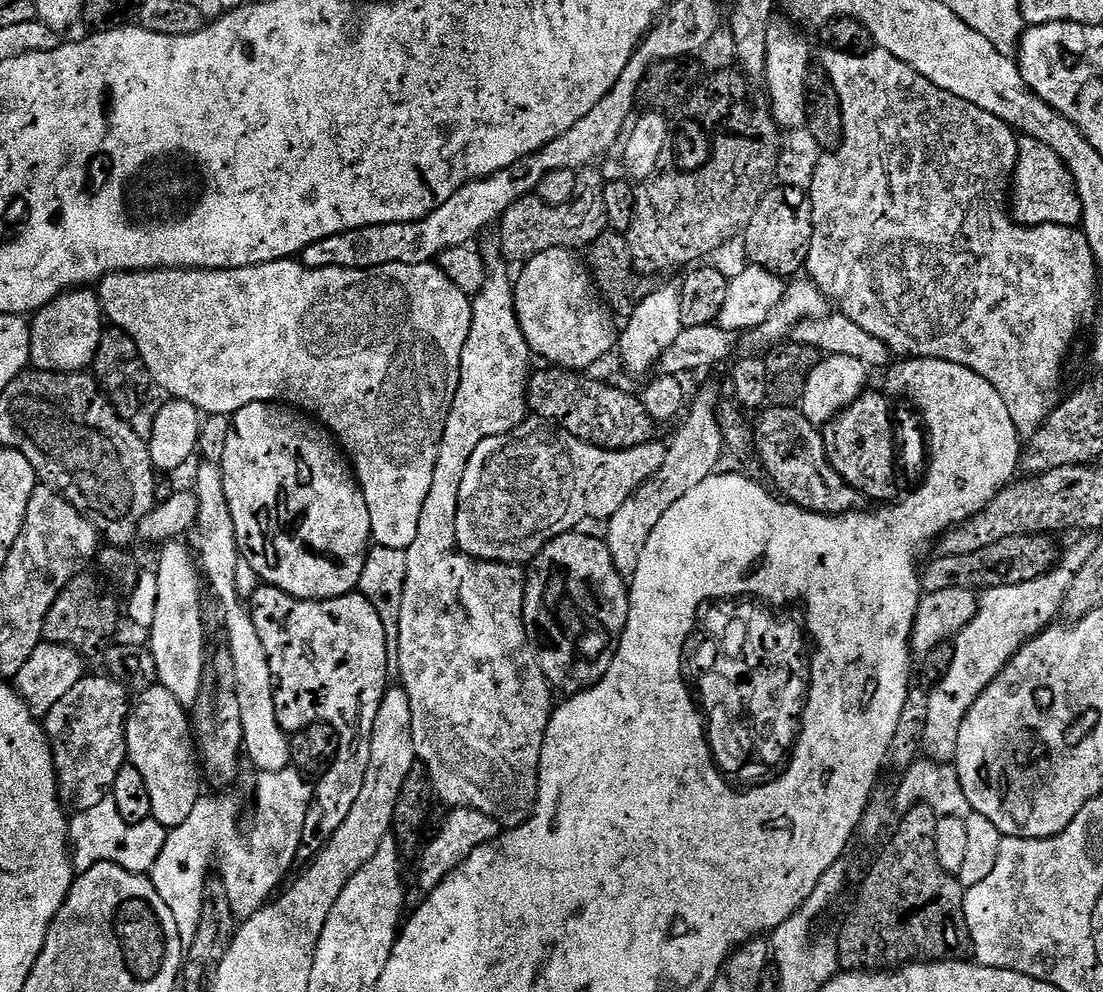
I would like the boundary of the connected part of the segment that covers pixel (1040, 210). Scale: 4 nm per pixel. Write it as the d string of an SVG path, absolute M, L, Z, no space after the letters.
M1025 134L1017 139L1017 144L1019 158L1008 204L1013 221L1028 228L1077 227L1083 221L1084 211L1074 176L1063 158L1052 147Z

